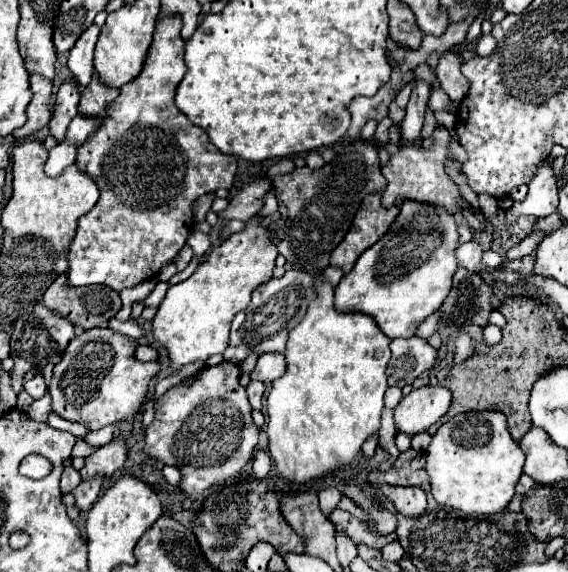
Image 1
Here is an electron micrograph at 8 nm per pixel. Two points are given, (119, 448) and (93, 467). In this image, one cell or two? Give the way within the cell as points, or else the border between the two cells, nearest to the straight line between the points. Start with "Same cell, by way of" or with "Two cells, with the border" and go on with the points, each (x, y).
Same cell, by way of (102, 457)

